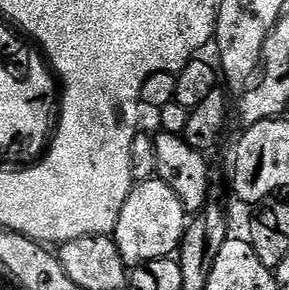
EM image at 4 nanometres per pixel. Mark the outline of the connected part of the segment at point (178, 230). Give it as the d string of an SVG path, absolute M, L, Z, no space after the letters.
M158 179L133 184L126 203L118 215L114 240L122 255L124 264L135 267L150 263L150 259L162 259L173 256L184 240L184 231L190 220L182 199Z

